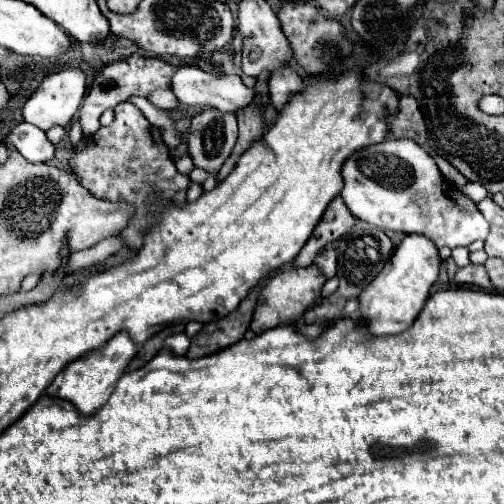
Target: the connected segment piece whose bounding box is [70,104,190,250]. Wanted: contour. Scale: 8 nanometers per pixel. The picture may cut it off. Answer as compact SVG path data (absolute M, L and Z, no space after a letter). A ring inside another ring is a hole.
M120 104L114 108L114 114L116 116L110 126L100 126L94 136L86 138L86 146L72 154L70 168L78 176L80 184L92 192L92 196L134 206L130 224L116 236L128 248L138 250L148 226L148 214L152 212L152 208L146 206L148 194L156 190L160 196L164 196L164 200L184 204L190 178L176 170L170 148L162 140L162 134L146 120L146 116L138 108L134 108L132 104Z

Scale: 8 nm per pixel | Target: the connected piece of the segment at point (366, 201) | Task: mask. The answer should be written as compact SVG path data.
M384 140L380 144L362 148L354 156L346 160L342 166L342 178L344 178L344 190L342 198L348 206L348 210L382 230L392 232L404 232L404 234L422 234L430 238L438 248L458 248L458 246L470 246L474 240L484 240L488 236L488 224L478 206L460 190L456 188L438 168L436 160L414 140Z

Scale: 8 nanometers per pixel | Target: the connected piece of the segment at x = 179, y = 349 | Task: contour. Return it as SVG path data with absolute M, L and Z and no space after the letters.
M182 332L182 334L174 334L174 336L168 336L164 340L164 348L172 350L176 356L184 356L188 352L188 346L190 346L190 338Z

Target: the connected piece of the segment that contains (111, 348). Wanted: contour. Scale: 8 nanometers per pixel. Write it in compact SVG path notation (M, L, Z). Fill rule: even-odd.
M122 332L114 336L114 340L106 344L106 348L100 348L98 352L88 352L86 356L80 356L78 360L70 362L62 372L58 372L58 376L46 388L46 394L52 398L62 398L72 402L76 410L84 416L94 414L110 398L118 378L122 376L124 368L128 366L134 354L136 354L136 344L130 340L130 336L126 336L126 332Z

